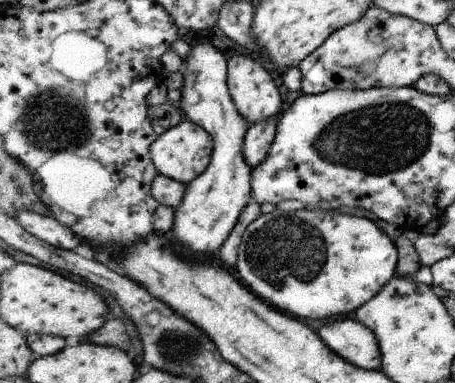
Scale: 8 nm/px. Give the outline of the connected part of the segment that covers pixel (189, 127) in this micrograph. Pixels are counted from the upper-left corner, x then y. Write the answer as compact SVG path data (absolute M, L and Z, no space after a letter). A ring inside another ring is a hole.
M183 120L179 126L171 128L169 132L160 135L158 142L154 144L152 155L155 164L161 174L178 180L188 185L193 179L197 179L210 164L213 158L214 139L201 125Z

